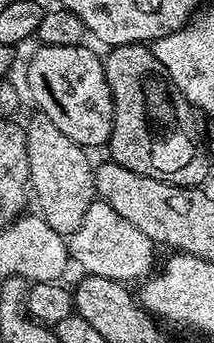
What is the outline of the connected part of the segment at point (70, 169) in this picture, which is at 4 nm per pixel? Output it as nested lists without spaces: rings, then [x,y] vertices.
[[[34,114],[24,125],[25,149],[29,162],[29,186],[32,199],[37,199],[36,211],[42,220],[61,236],[68,238],[83,223],[91,202],[97,196],[95,164],[88,160],[86,149],[71,142],[51,118]]]

